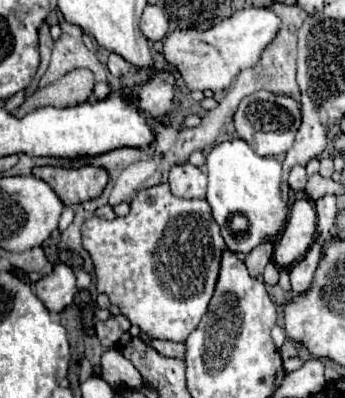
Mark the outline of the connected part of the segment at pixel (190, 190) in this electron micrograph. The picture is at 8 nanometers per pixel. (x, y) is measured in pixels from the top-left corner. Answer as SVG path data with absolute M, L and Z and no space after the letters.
M180 163L170 169L170 189L176 197L184 199L198 199L206 197L206 173L192 165L192 163Z

